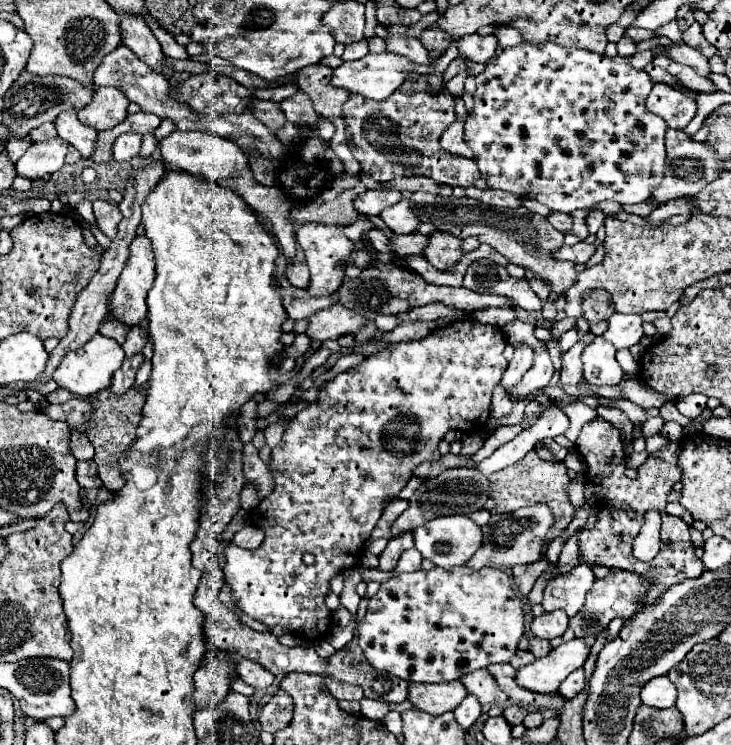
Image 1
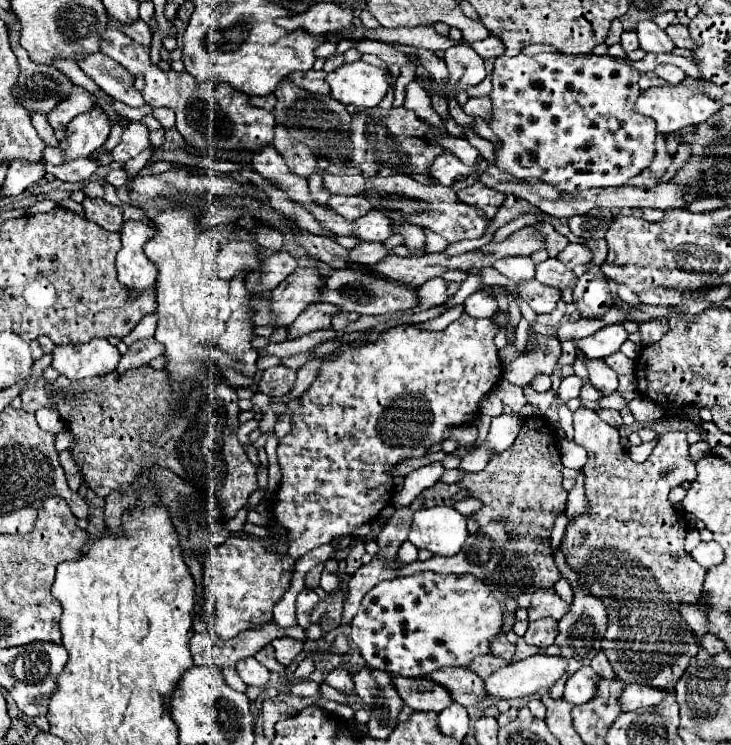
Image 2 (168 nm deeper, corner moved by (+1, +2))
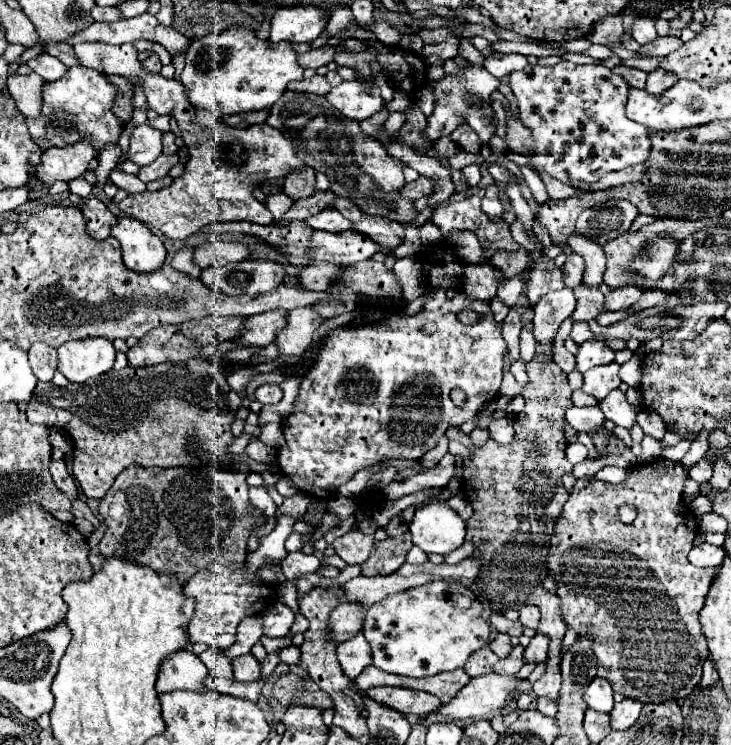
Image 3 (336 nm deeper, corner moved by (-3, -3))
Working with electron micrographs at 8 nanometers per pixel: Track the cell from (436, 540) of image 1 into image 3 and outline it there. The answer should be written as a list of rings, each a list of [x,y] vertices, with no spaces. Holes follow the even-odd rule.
[[[428,501],[416,509],[410,535],[424,553],[448,555],[464,543],[466,523],[446,501]]]

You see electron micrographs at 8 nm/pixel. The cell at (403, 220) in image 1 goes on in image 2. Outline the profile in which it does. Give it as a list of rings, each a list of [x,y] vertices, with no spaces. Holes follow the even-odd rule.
[[[370,210],[366,216],[354,222],[354,234],[362,242],[374,242],[374,240],[384,242],[386,238],[392,236],[392,230],[394,230],[392,220],[384,216],[384,212],[380,210]]]

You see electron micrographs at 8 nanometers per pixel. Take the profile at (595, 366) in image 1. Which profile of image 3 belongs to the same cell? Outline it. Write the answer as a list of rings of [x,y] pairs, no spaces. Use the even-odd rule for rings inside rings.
[[[614,389],[604,401],[598,403],[598,407],[604,411],[606,419],[610,419],[618,427],[632,429],[636,425],[636,411],[634,407],[630,407],[620,389]]]

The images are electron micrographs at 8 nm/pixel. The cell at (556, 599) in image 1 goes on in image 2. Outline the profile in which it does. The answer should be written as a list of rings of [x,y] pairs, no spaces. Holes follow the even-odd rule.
[[[540,588],[534,592],[532,604],[528,606],[528,618],[530,620],[540,620],[540,618],[554,618],[560,620],[568,612],[568,602],[564,602],[554,588]]]

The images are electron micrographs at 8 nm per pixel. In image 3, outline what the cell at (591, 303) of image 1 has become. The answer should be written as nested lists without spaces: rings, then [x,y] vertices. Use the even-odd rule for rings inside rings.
[[[572,233],[566,241],[570,245],[570,249],[574,253],[578,253],[584,263],[586,263],[586,269],[584,269],[584,283],[588,287],[598,287],[602,283],[602,275],[604,275],[604,267],[606,267],[606,255],[604,255],[604,249],[600,245],[596,245],[594,241],[588,241],[584,239],[580,233]]]

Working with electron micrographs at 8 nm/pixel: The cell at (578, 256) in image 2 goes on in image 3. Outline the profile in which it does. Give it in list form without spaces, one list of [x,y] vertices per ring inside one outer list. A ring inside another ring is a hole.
[[[572,253],[568,255],[566,263],[562,265],[562,279],[566,287],[578,287],[582,283],[582,273],[584,273],[584,259],[580,259],[580,255]]]

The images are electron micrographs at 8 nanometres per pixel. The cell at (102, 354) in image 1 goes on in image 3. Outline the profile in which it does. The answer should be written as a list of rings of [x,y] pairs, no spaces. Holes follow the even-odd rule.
[[[78,339],[58,347],[58,371],[74,383],[84,383],[112,369],[116,349],[110,339]]]

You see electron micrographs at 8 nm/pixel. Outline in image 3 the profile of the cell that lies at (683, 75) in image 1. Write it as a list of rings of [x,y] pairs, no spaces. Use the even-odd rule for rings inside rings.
[[[656,69],[652,73],[648,73],[648,81],[646,81],[646,91],[652,95],[660,95],[666,89],[670,89],[674,83],[678,81],[676,75],[666,73],[664,69]]]

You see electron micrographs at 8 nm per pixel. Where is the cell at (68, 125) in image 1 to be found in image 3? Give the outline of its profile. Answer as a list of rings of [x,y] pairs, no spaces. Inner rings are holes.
[[[78,65],[70,67],[64,77],[44,83],[40,115],[26,119],[32,141],[36,141],[42,149],[42,141],[46,141],[46,147],[66,147],[82,139],[90,139],[96,153],[100,153],[106,145],[116,145],[122,133],[122,123],[112,113],[114,97],[116,85],[110,83],[106,75]]]

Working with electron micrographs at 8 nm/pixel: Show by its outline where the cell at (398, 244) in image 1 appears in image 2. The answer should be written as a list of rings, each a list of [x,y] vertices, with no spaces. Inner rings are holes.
[[[380,242],[380,244],[360,244],[354,250],[350,250],[348,254],[348,262],[352,264],[366,264],[366,266],[374,266],[378,260],[382,260],[384,256],[390,256],[392,252]]]

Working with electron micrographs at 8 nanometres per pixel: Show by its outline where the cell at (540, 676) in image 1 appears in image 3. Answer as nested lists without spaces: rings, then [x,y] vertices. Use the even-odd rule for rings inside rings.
[[[488,673],[468,681],[450,703],[442,703],[434,713],[452,719],[480,719],[506,705],[508,693],[518,685],[514,675]]]

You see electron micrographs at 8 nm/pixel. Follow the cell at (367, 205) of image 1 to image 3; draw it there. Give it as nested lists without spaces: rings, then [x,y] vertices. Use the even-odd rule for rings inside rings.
[[[322,209],[320,213],[308,217],[306,225],[314,231],[334,231],[334,233],[340,233],[344,229],[352,229],[352,223],[336,209]]]

